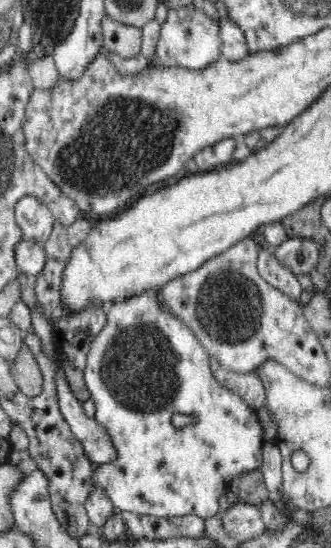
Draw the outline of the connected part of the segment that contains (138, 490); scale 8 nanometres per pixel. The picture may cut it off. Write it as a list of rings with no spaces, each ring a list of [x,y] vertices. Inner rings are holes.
[[[148,288],[146,291],[132,294],[128,298],[122,300],[114,300],[106,309],[107,322],[103,330],[95,336],[90,344],[90,349],[86,356],[86,366],[83,370],[84,382],[86,390],[89,392],[91,400],[95,403],[95,418],[98,424],[102,425],[107,433],[111,436],[112,444],[117,452],[117,461],[112,465],[102,465],[95,467],[93,479],[99,484],[111,498],[116,510],[124,512],[132,512],[134,514],[142,514],[148,516],[157,516],[158,518],[173,516],[196,515],[206,519],[211,516],[216,516],[220,506],[218,498],[222,493],[225,493],[231,480],[242,473],[253,472],[254,469],[260,469],[263,461],[262,447],[265,444],[266,437],[258,420],[256,411],[250,409],[240,395],[236,395],[229,387],[222,386],[219,380],[213,375],[209,363],[209,356],[205,349],[199,344],[198,338],[191,333],[190,328],[182,323],[180,319],[174,317],[161,303],[158,291]],[[173,414],[196,415],[194,425],[182,428],[183,433],[175,433],[175,428],[172,426]]]

